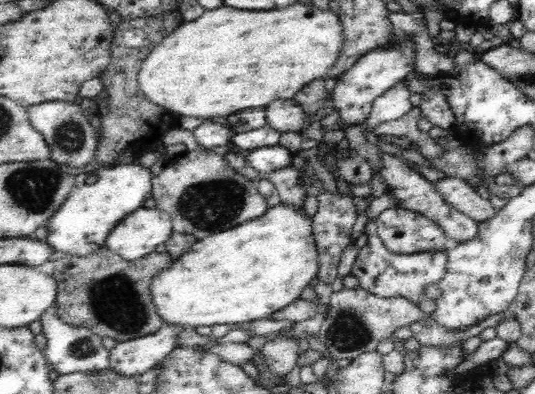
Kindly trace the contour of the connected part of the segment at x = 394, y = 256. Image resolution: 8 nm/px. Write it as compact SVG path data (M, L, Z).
M370 233L367 243L359 249L350 274L359 279L359 287L368 293L384 298L405 297L414 305L420 305L427 299L424 296L424 289L436 285L444 277L447 261L447 252L443 251L443 248L410 255L391 252L384 247L379 235Z

